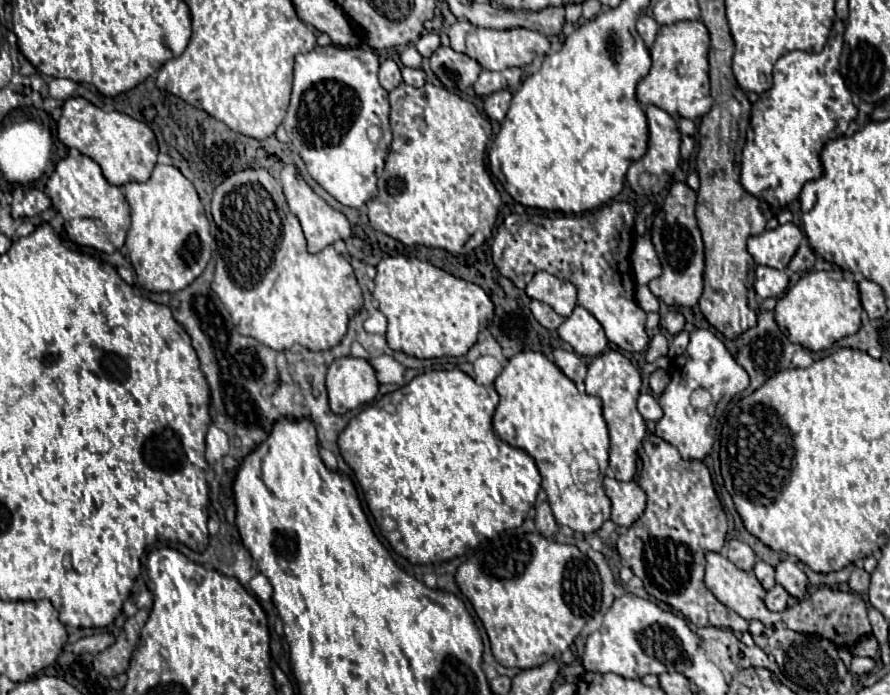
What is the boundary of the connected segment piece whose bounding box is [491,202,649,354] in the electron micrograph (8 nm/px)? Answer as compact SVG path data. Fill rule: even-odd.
M611 202L573 218L511 214L497 228L491 246L493 262L517 288L521 288L521 280L529 284L541 270L571 280L577 286L577 304L599 320L609 342L619 350L637 354L647 348L649 336L645 332L647 314L635 302L635 282L629 266L635 242L633 218L635 208L627 202Z

